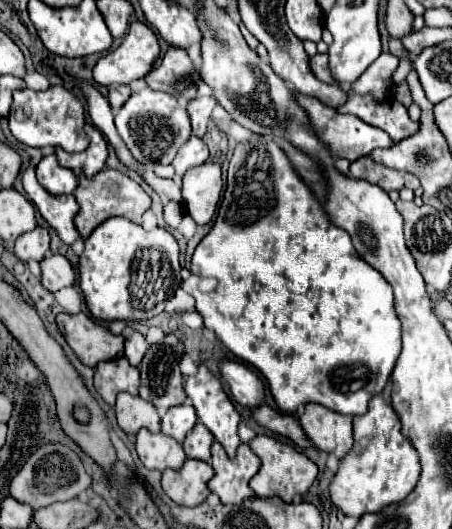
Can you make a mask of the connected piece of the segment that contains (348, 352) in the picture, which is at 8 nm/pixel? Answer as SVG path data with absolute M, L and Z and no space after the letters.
M261 136L257 144L253 144L253 146L245 144L245 148L241 148L241 152L233 152L233 158L231 158L231 164L227 170L227 188L223 192L217 220L215 220L211 232L195 248L195 254L191 260L191 276L183 282L183 290L195 298L195 302L197 302L195 310L203 316L205 326L211 328L217 334L217 338L237 358L241 358L243 362L249 362L267 378L271 394L283 412L297 412L301 406L309 404L309 402L315 402L315 404L321 404L335 412L351 414L351 416L359 416L359 414L367 412L369 400L375 394L383 392L383 388L391 376L391 370L395 366L395 360L401 352L401 322L393 308L393 290L389 288L387 280L379 272L375 272L375 268L371 268L357 256L349 234L343 228L337 228L333 222L329 222L329 216L325 214L325 210L313 196L311 188L295 172L291 160L283 152L283 148L279 148L275 138Z

